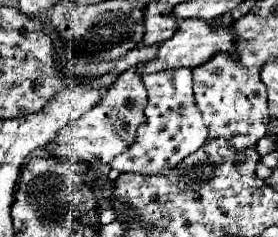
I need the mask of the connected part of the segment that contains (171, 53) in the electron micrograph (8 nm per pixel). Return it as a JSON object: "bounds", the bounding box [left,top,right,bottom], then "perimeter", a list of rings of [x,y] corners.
{"bounds":[138,19,232,75],"perimeter":[[[184,19],[176,33],[168,39],[168,41],[162,41],[158,45],[158,55],[156,59],[148,61],[148,65],[138,65],[138,73],[142,75],[148,75],[148,73],[158,73],[158,71],[166,71],[166,69],[178,69],[178,67],[198,67],[202,63],[206,63],[214,53],[218,51],[228,51],[232,49],[232,33],[230,33],[230,27],[222,29],[222,31],[212,31],[210,27],[210,21],[202,21],[202,19]]]}

